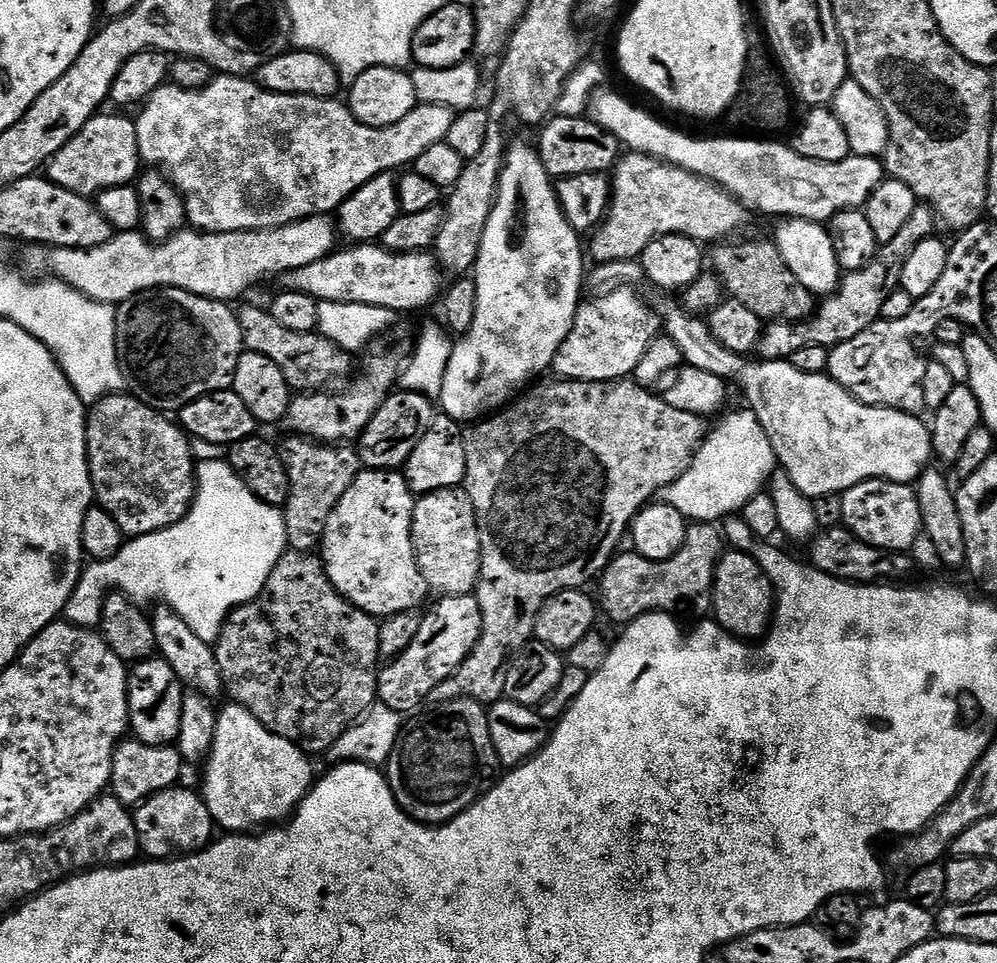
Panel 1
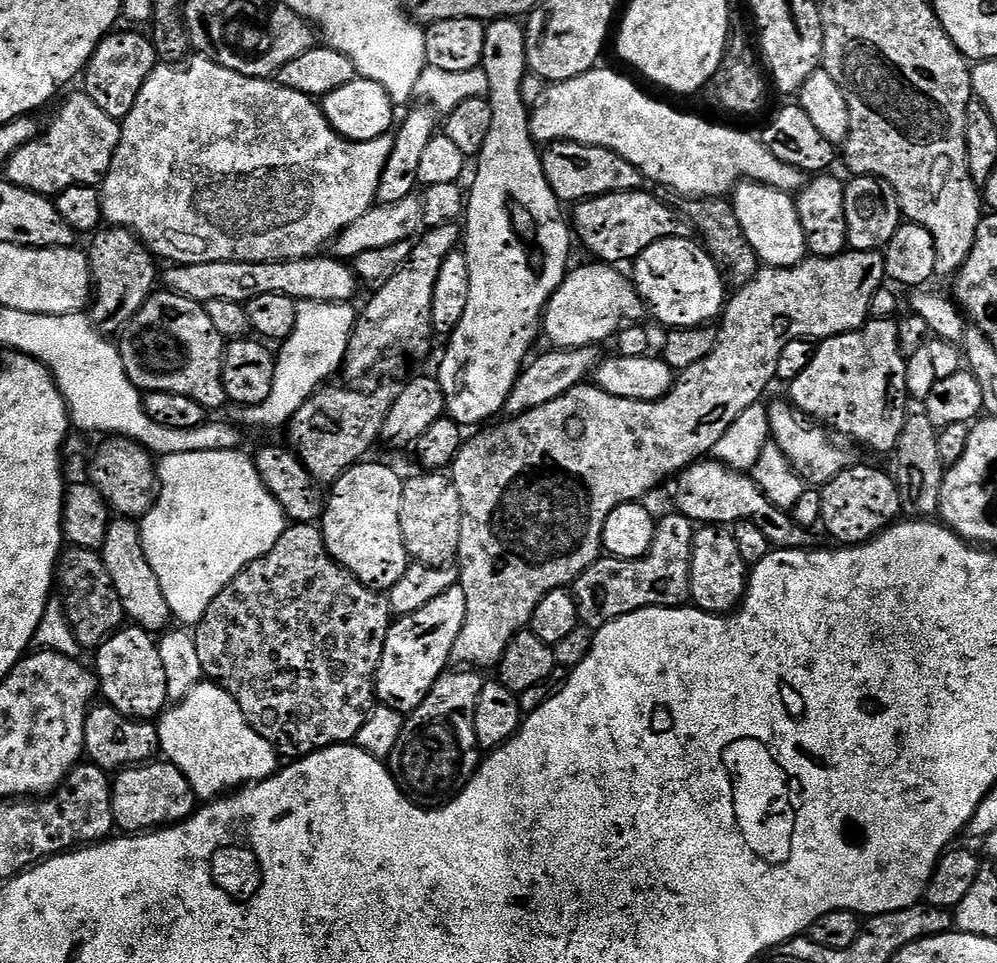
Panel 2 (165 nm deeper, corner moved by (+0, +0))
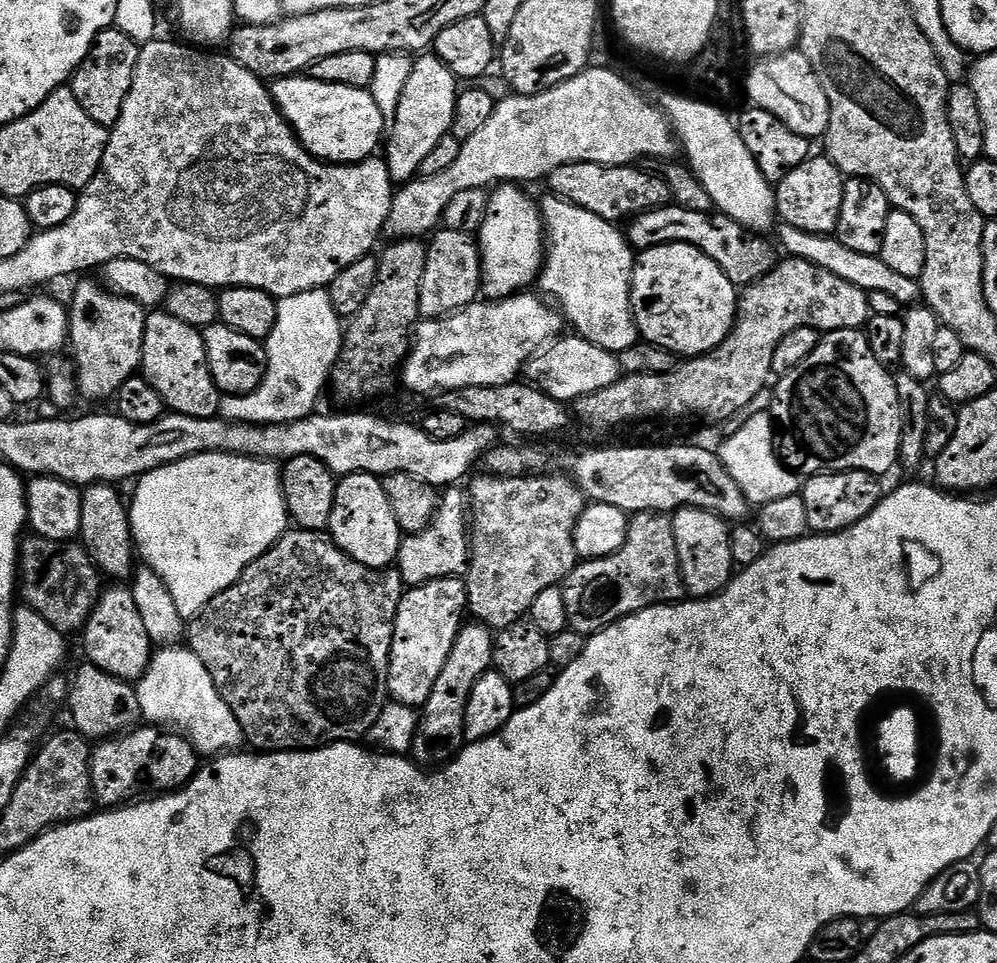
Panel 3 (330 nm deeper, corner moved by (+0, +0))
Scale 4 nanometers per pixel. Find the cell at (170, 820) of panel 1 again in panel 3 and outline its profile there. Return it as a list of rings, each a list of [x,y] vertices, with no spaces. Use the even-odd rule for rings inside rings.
[[[137,726],[93,747],[90,778],[97,805],[111,810],[145,798],[178,792],[195,778],[202,760],[185,736],[160,726]]]

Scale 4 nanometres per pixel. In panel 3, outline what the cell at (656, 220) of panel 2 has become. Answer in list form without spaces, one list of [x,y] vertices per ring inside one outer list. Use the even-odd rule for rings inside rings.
[[[675,202],[662,208],[651,208],[641,216],[631,217],[626,224],[626,235],[628,243],[637,253],[663,244],[689,244],[700,248],[702,254],[711,258],[726,274],[726,278],[730,278],[730,282],[737,286],[758,282],[766,274],[770,274],[770,270],[778,263],[778,255],[764,241],[767,239],[763,235],[742,227],[726,215],[709,215],[707,212],[682,208]]]

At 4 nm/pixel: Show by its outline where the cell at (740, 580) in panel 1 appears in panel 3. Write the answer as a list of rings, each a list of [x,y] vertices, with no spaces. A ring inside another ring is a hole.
[[[679,508],[671,513],[671,518],[685,593],[697,600],[717,596],[734,575],[734,565],[730,558],[729,521],[701,508]]]

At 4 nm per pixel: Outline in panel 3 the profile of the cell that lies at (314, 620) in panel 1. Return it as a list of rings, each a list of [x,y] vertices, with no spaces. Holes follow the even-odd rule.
[[[289,530],[273,548],[267,548],[258,559],[250,562],[250,566],[246,566],[246,570],[236,579],[235,584],[219,592],[197,616],[187,621],[186,644],[194,654],[198,654],[198,658],[202,658],[206,670],[210,670],[210,678],[214,678],[226,706],[234,710],[234,718],[238,718],[242,726],[245,741],[253,749],[262,752],[299,752],[310,748],[322,748],[329,744],[356,742],[367,737],[370,726],[378,722],[378,714],[382,714],[385,704],[390,700],[390,650],[398,606],[405,591],[404,579],[395,567],[367,568],[362,566],[362,562],[354,562],[354,558],[347,556],[324,532]]]

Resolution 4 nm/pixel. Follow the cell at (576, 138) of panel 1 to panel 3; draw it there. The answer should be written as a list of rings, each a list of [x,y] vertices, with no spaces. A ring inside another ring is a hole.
[[[578,162],[577,164],[563,164],[558,166],[546,177],[546,184],[549,184],[551,195],[561,196],[563,200],[568,200],[576,204],[582,210],[590,210],[590,214],[598,214],[598,218],[613,222],[624,222],[634,216],[641,216],[651,208],[662,208],[669,203],[670,197],[666,182],[661,180],[659,175],[643,172],[640,166],[609,166],[606,164],[587,164]]]

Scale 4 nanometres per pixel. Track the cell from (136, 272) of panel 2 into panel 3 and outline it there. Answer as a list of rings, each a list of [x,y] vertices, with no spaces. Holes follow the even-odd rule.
[[[92,278],[79,281],[68,308],[68,338],[76,359],[76,387],[83,399],[85,396],[88,400],[111,401],[119,388],[141,371],[148,312],[144,305],[113,292],[99,279],[88,279]]]

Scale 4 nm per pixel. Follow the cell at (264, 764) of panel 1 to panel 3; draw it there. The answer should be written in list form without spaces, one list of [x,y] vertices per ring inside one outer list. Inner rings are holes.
[[[164,646],[153,655],[148,671],[135,681],[141,717],[149,725],[175,730],[191,742],[204,758],[231,754],[245,747],[244,731],[234,718],[234,710],[226,706],[210,670],[187,646]]]

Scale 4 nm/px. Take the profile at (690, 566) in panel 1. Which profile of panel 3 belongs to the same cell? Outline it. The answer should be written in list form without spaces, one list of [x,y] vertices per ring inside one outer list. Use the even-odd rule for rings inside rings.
[[[638,512],[628,521],[626,542],[614,554],[601,560],[577,563],[562,585],[566,598],[568,627],[591,638],[612,624],[656,604],[674,604],[685,599],[684,579],[678,562],[671,515]]]

